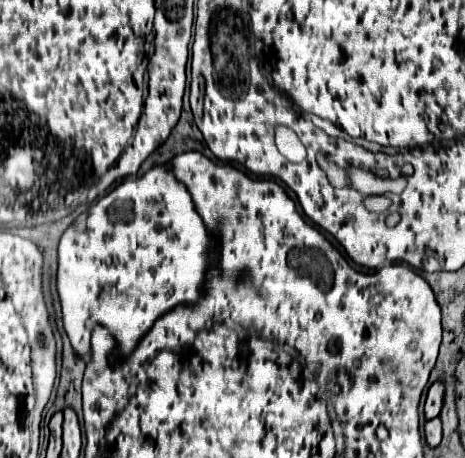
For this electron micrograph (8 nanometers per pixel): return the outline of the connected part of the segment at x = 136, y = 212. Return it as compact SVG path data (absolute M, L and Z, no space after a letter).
M155 166L151 168L147 174L143 174L141 178L133 178L133 180L125 180L121 182L117 188L113 188L109 194L105 194L99 202L95 202L89 210L85 210L61 236L59 242L59 270L57 270L57 290L59 290L59 298L61 298L61 306L63 306L63 326L71 338L71 344L75 348L75 352L83 358L87 358L89 354L89 332L93 330L95 324L105 326L107 330L111 330L111 334L117 338L119 348L115 352L115 356L127 356L135 344L139 342L139 338L143 338L143 334L153 326L153 322L175 308L175 304L185 304L185 302L197 302L199 292L201 292L201 284L207 272L207 266L215 260L215 242L213 238L207 234L207 228L203 226L203 220L197 216L195 206L191 202L191 196L187 192L187 188L177 182L173 178L173 174L167 170L167 166Z

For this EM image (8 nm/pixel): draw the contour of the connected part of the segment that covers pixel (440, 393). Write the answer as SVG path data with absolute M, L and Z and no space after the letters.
M441 380L433 382L427 392L427 402L425 402L425 418L427 420L439 416L439 412L443 408L443 396L445 396L445 384Z

